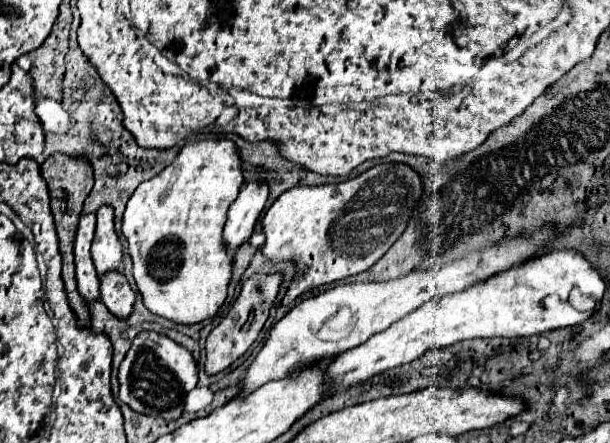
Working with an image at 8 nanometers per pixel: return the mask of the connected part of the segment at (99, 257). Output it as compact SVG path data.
M100 207L96 213L96 237L92 243L92 261L98 275L118 271L122 267L122 243L114 231L114 211L112 207Z

